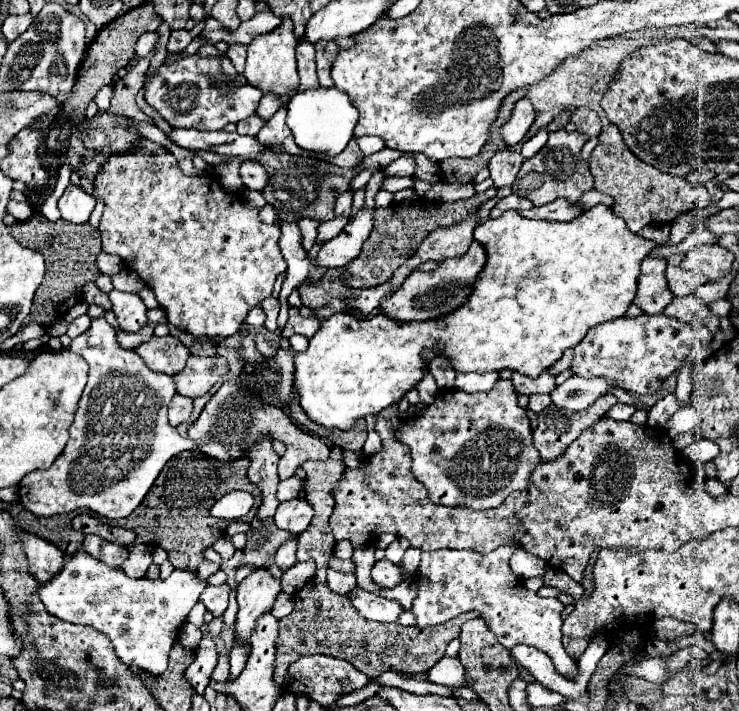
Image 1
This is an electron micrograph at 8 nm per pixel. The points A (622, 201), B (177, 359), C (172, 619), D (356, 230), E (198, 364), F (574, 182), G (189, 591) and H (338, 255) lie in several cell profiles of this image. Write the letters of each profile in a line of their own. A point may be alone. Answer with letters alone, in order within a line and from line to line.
A
B
C G
D H
E
F

